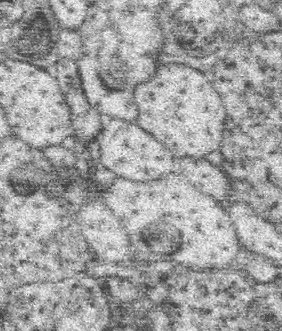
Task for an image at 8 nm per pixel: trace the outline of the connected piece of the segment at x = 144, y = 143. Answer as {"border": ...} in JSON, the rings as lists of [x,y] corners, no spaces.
{"border":[[[114,117],[104,118],[100,130],[104,132],[95,141],[94,153],[88,159],[90,166],[98,176],[122,177],[132,182],[143,183],[169,174],[174,156],[172,152],[146,130],[142,130],[137,121],[116,120]]]}

